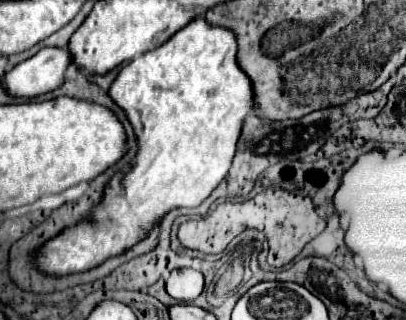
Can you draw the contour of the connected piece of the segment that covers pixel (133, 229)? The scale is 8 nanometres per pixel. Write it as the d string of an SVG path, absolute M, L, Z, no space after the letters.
M202 17L190 21L184 29L180 29L174 37L170 37L170 39L168 39L164 45L160 45L158 49L148 51L148 53L136 57L134 61L130 61L130 63L118 73L118 77L114 79L114 83L112 83L108 95L110 95L112 101L126 113L128 121L132 123L132 129L134 129L136 139L138 139L136 157L134 157L126 167L122 167L118 173L114 173L114 175L110 177L110 181L108 181L106 187L104 187L104 195L102 195L100 203L94 205L92 211L90 211L82 221L78 221L74 227L64 229L62 233L58 233L56 237L48 239L46 243L42 243L40 247L36 247L36 249L32 251L34 269L42 271L44 275L50 275L50 277L64 277L64 275L76 275L76 273L90 271L90 269L102 265L104 261L126 253L126 251L132 249L136 243L140 243L142 239L146 239L148 233L152 231L152 227L154 227L156 223L160 223L160 221L166 217L168 211L180 209L180 207L190 209L190 207L202 205L202 201L204 201L206 197L210 197L210 193L216 189L216 185L218 185L218 183L224 179L224 175L228 173L230 161L232 161L232 157L234 157L234 153L236 153L236 143L238 143L238 137L240 137L240 129L242 129L244 117L246 117L248 113L254 113L252 83L250 83L250 79L246 77L246 73L240 69L240 65L238 65L238 61L236 61L236 37L234 37L234 33L232 33L230 29L224 29L224 27L218 29L218 25L208 25Z

